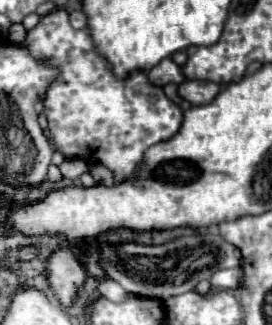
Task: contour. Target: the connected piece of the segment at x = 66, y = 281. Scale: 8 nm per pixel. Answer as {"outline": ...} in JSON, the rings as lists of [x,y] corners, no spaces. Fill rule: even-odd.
{"outline":[[[56,251],[54,257],[48,261],[48,281],[60,303],[70,305],[84,279],[86,273],[68,251]]]}

